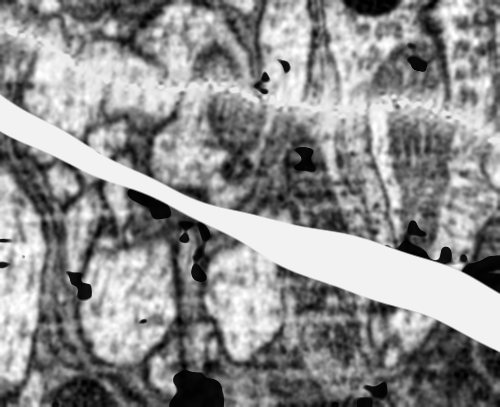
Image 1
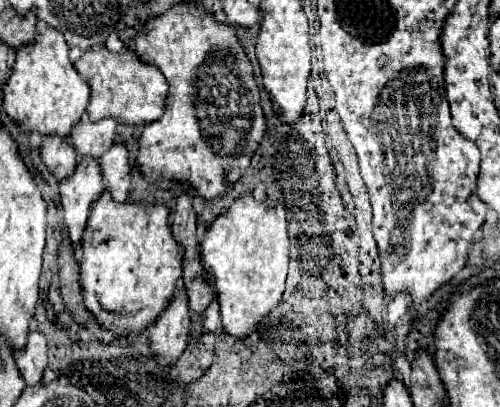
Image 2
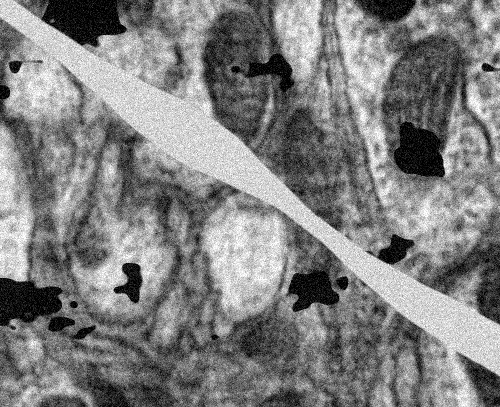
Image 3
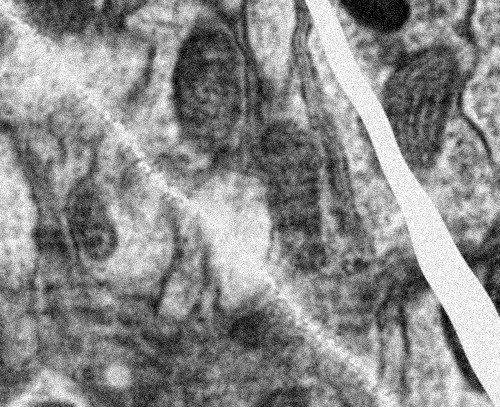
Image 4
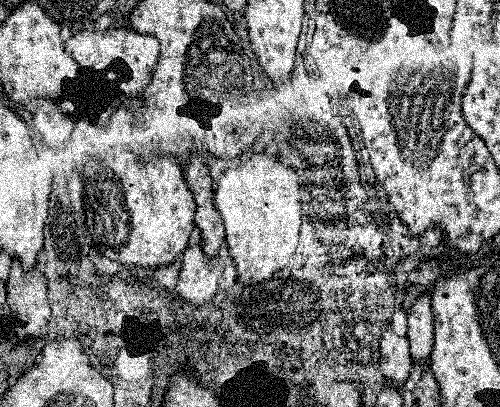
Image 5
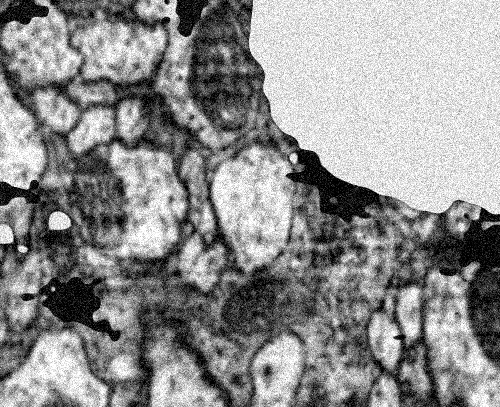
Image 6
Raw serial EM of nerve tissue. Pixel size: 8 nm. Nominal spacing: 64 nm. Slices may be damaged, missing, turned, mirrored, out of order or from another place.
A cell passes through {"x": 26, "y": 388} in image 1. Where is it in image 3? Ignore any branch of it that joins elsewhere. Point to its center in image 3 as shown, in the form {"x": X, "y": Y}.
{"x": 26, "y": 349}

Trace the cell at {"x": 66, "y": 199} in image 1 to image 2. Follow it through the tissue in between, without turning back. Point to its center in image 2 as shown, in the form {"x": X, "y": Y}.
{"x": 57, "y": 156}

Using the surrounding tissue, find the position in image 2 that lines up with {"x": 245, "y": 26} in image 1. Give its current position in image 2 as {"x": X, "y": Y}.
{"x": 245, "y": 47}

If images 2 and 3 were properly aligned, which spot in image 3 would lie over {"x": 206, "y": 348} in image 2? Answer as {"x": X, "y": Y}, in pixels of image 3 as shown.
{"x": 195, "y": 364}

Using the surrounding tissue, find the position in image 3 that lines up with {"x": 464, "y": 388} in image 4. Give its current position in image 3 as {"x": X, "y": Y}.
{"x": 477, "y": 403}

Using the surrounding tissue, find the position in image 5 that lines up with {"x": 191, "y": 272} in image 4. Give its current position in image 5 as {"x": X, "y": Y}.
{"x": 208, "y": 260}

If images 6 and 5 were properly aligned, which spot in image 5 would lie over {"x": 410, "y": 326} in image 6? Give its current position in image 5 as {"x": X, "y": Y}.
{"x": 418, "y": 324}

